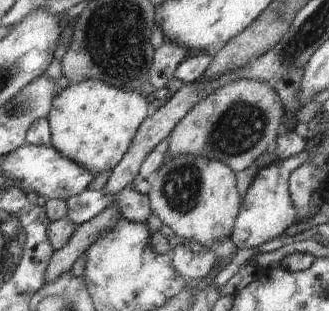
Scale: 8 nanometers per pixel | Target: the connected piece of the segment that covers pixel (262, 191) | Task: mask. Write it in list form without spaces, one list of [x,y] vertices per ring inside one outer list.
[[[305,149],[288,159],[273,161],[269,166],[259,169],[250,188],[240,204],[239,214],[234,222],[230,239],[237,249],[257,248],[281,236],[292,224],[303,222],[297,218],[295,207],[290,199],[288,178],[296,168],[307,162],[310,153]]]

